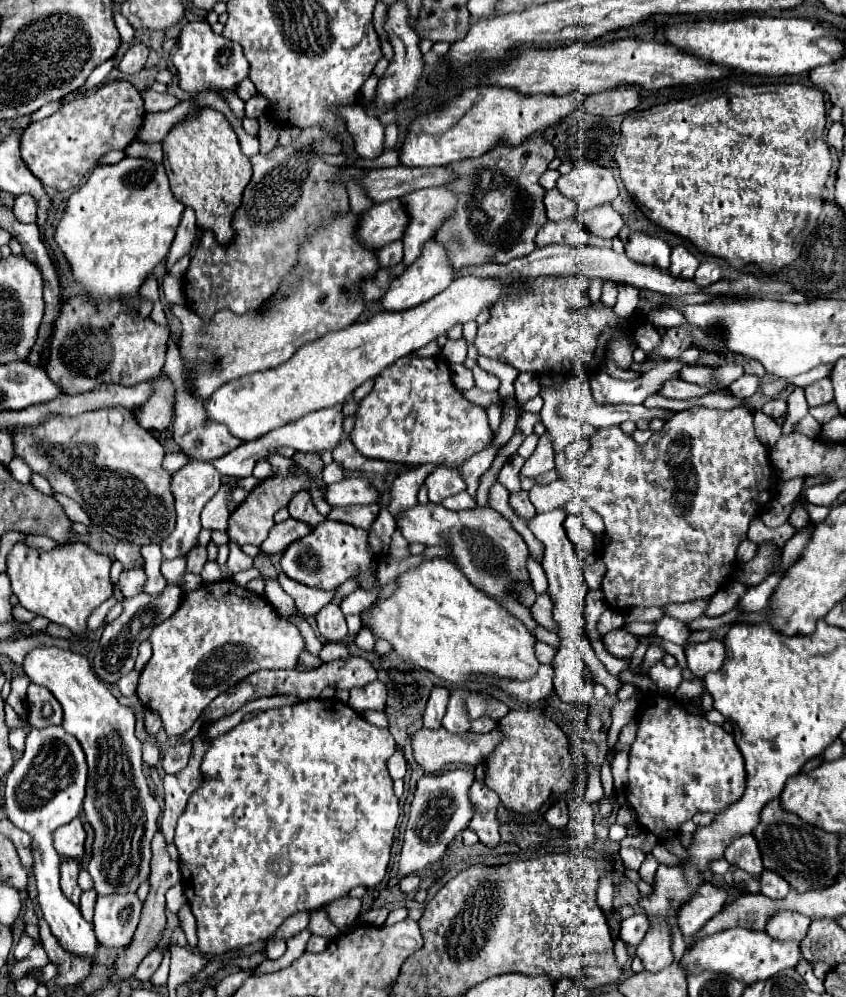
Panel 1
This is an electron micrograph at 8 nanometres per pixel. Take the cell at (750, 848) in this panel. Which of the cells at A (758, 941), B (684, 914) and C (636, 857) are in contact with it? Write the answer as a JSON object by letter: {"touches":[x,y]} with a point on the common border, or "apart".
{"A":"apart","B":"apart","C":"apart"}

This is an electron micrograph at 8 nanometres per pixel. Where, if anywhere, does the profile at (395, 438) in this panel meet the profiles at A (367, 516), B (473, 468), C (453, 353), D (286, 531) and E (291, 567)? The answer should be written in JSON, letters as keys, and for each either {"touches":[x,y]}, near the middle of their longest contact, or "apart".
{"A":"apart","B":{"touches":[474,454]},"C":{"touches":[444,360]},"D":"apart","E":"apart"}

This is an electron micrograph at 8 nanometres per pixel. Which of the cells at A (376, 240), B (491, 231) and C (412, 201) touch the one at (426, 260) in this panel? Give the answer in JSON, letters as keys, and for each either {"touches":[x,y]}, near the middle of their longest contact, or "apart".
{"A":"apart","B":{"touches":[446,252]},"C":{"touches":[420,252]}}

